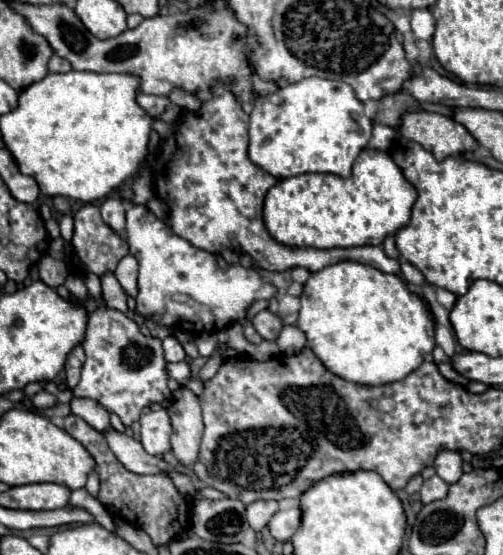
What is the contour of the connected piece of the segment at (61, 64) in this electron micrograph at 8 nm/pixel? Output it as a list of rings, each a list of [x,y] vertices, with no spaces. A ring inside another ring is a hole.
[[[52,56],[50,58],[50,64],[48,64],[48,70],[50,72],[70,72],[72,70],[72,66],[70,66],[70,62],[68,60],[64,60],[64,58],[60,58],[60,56]]]

